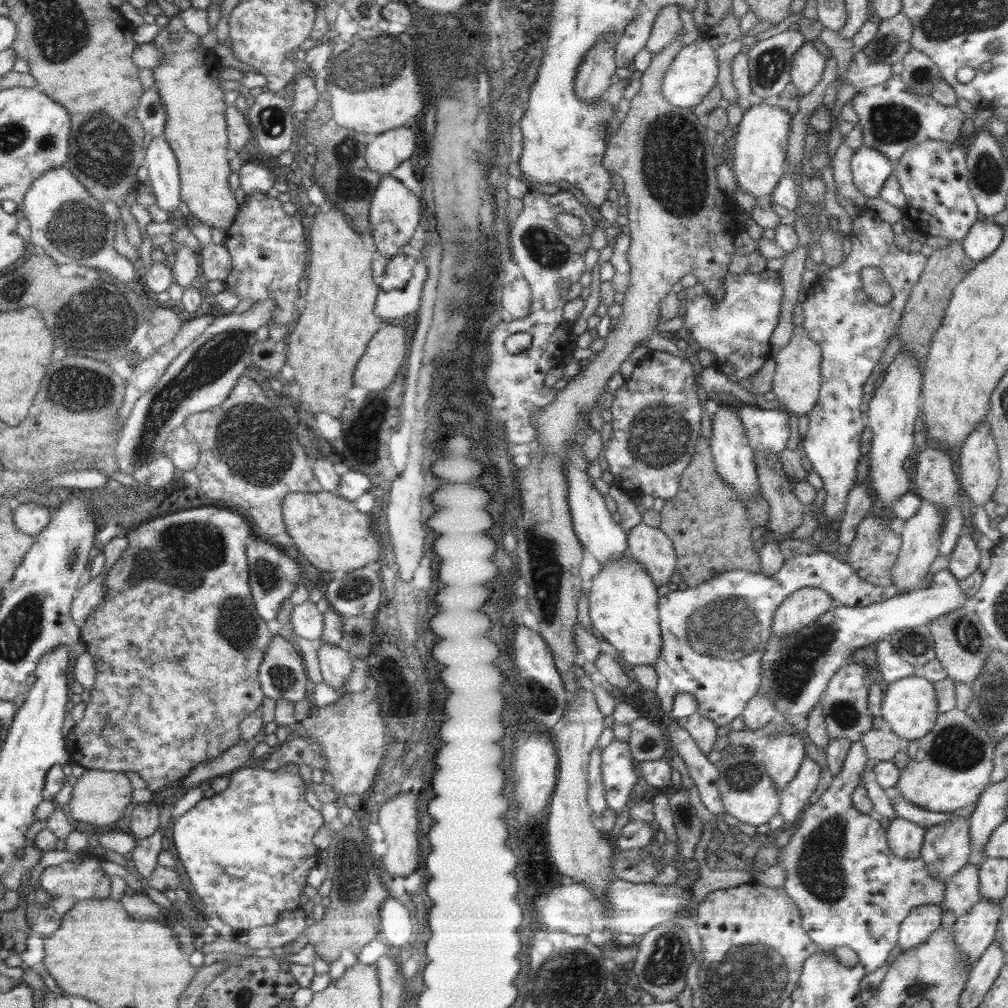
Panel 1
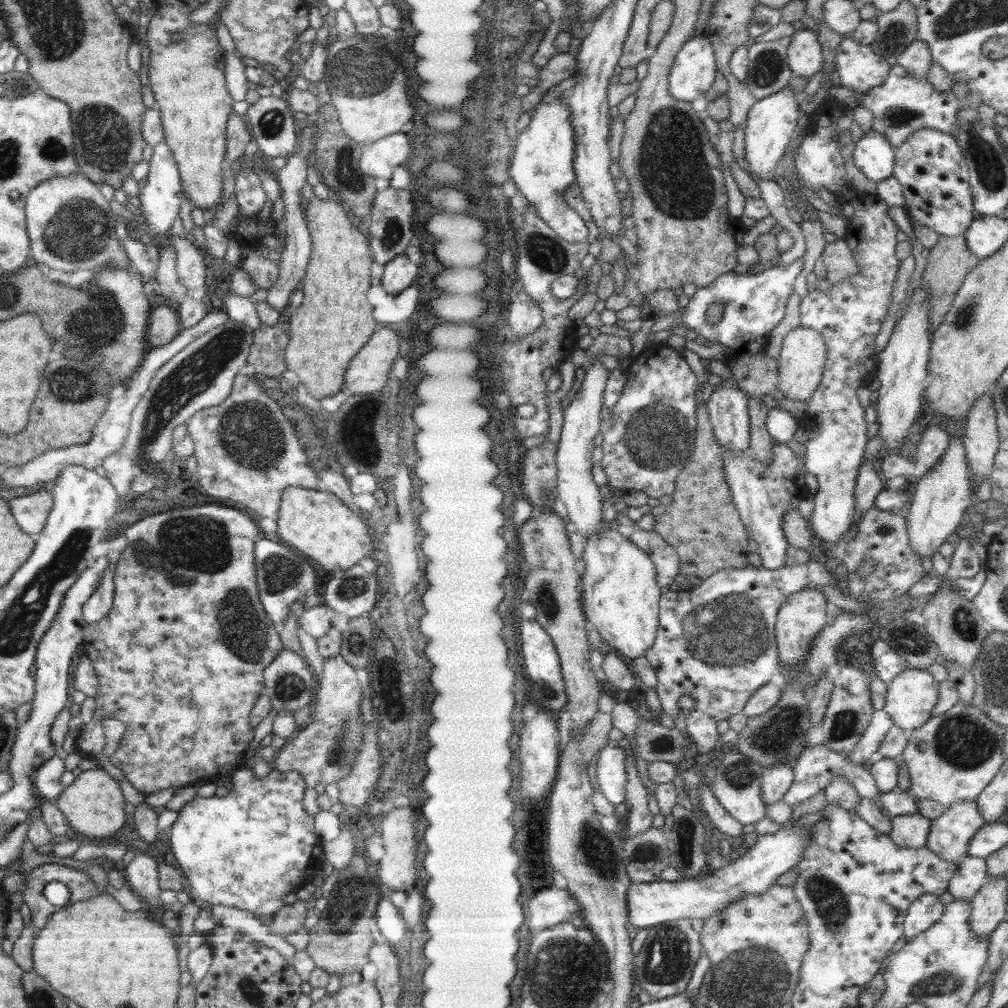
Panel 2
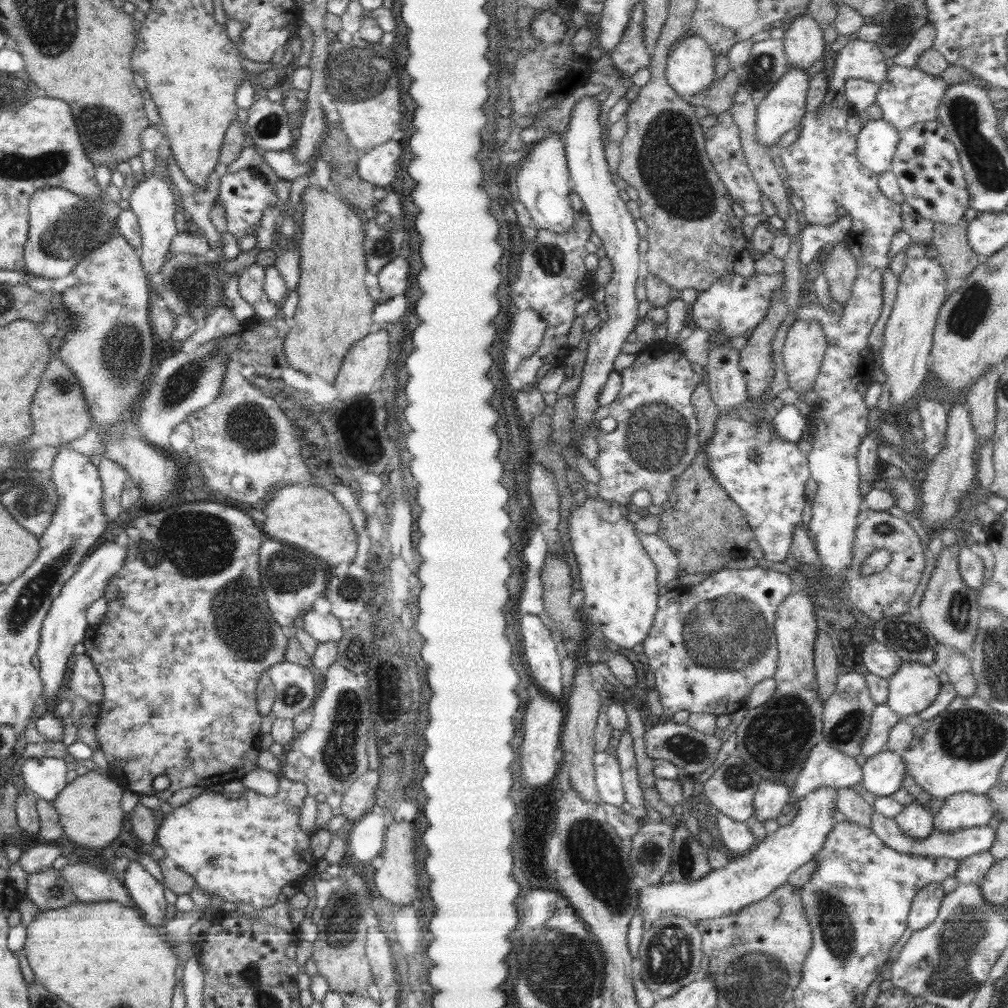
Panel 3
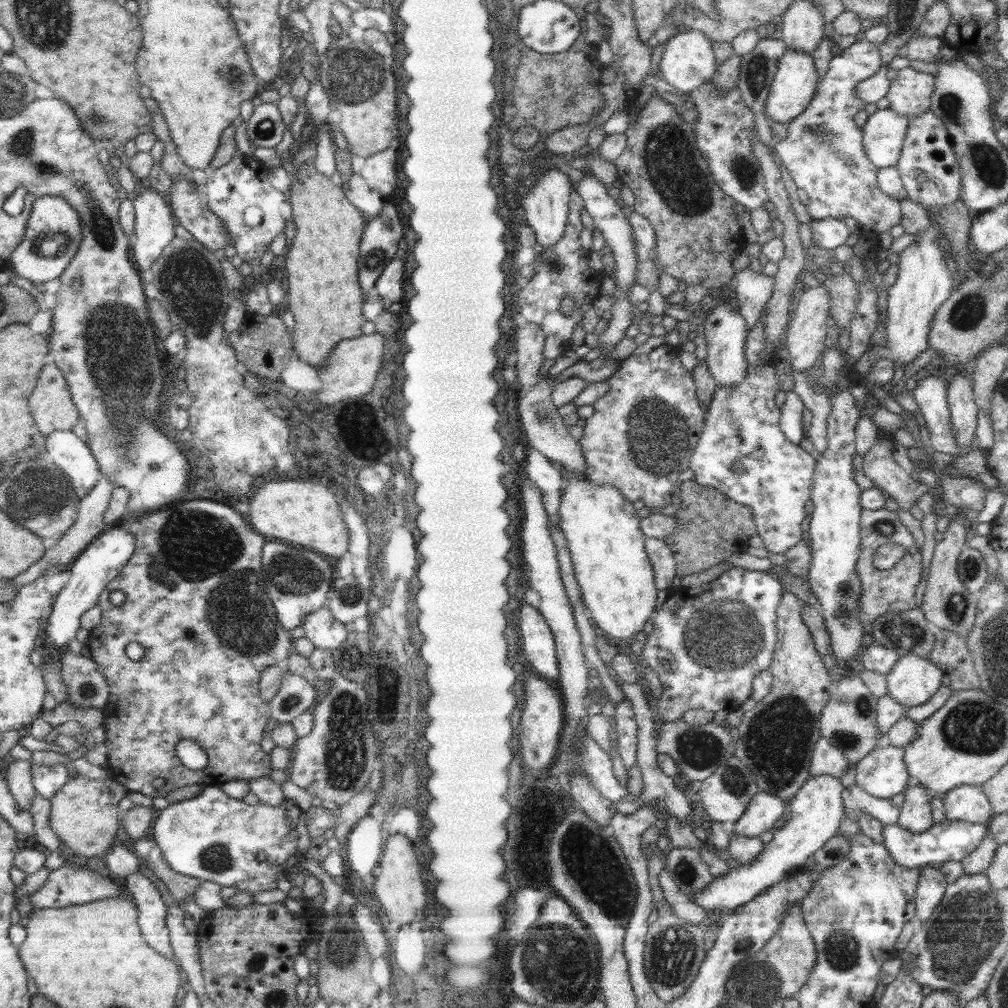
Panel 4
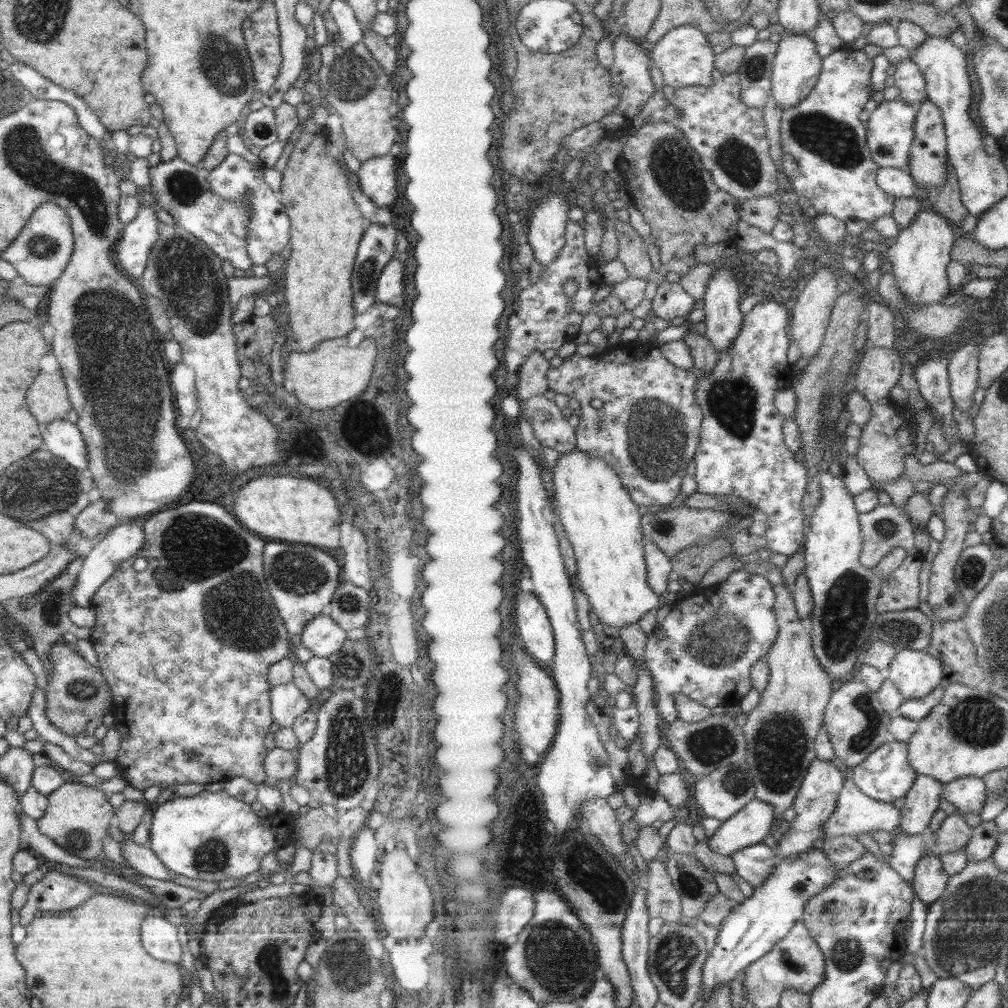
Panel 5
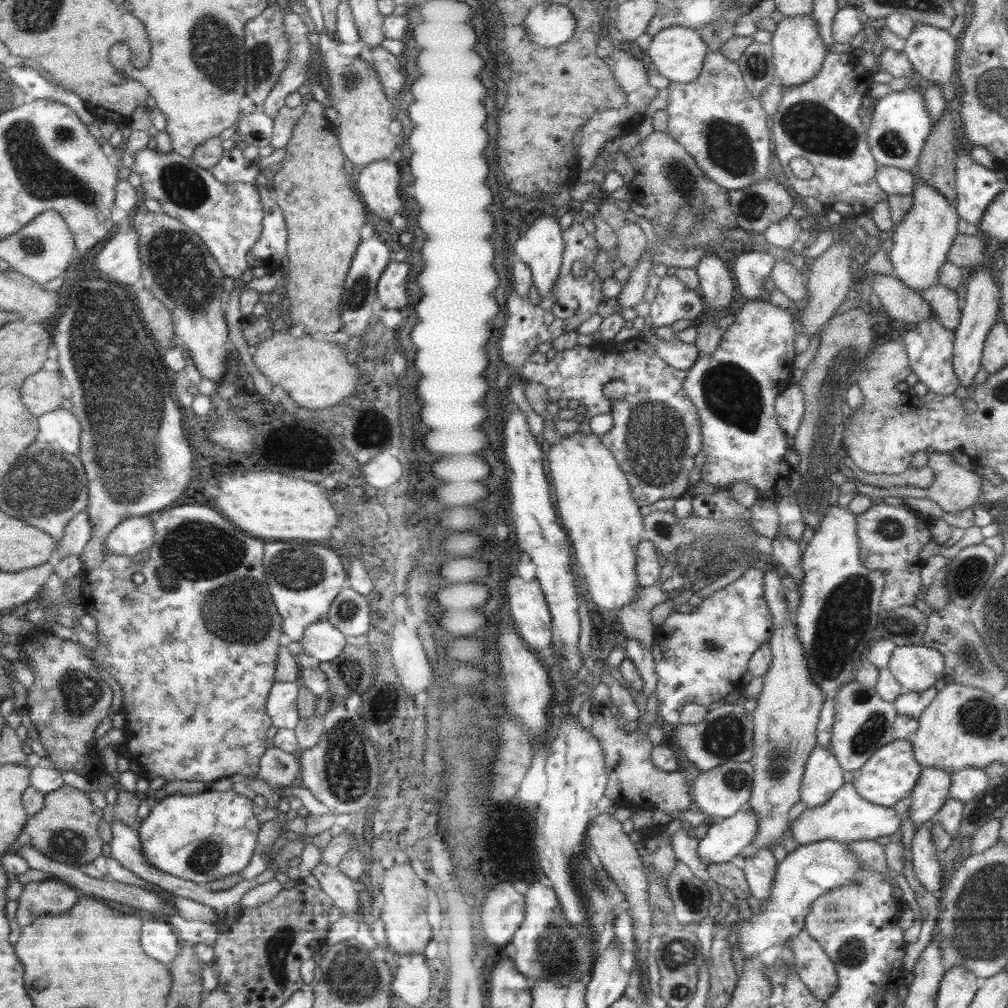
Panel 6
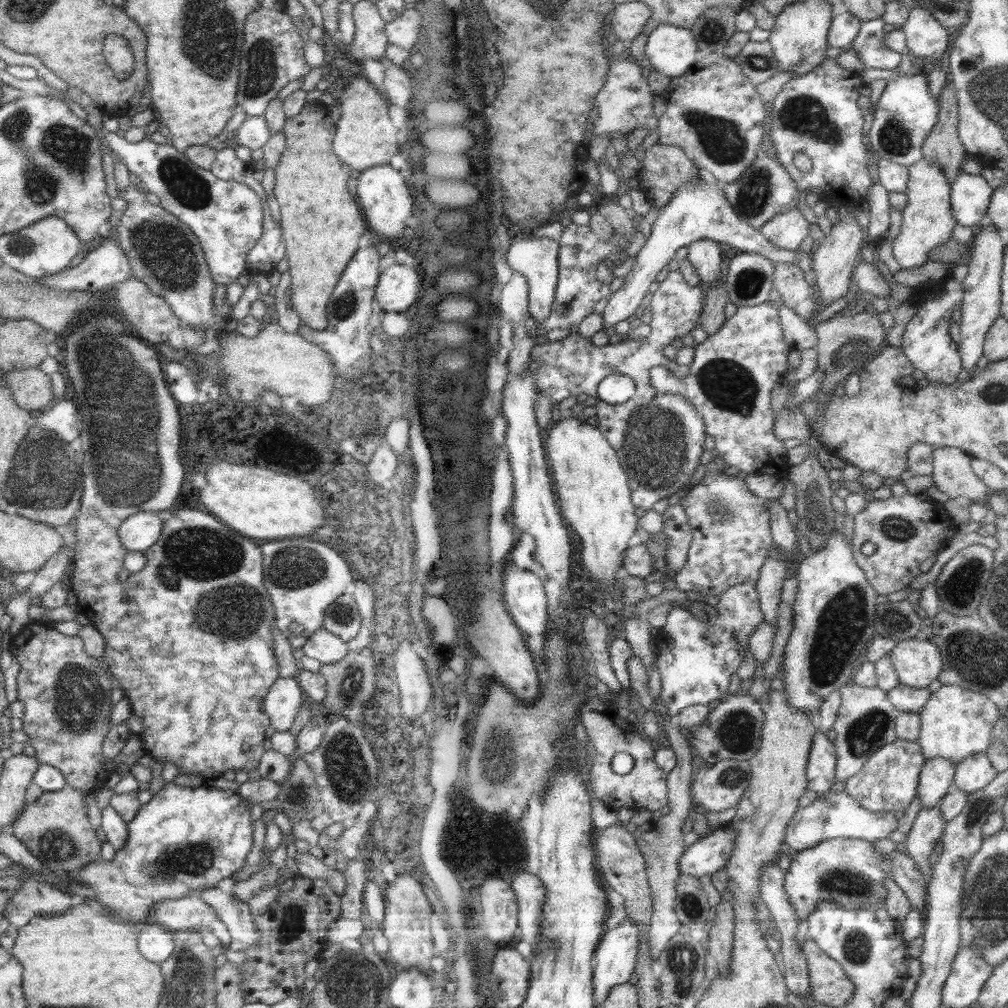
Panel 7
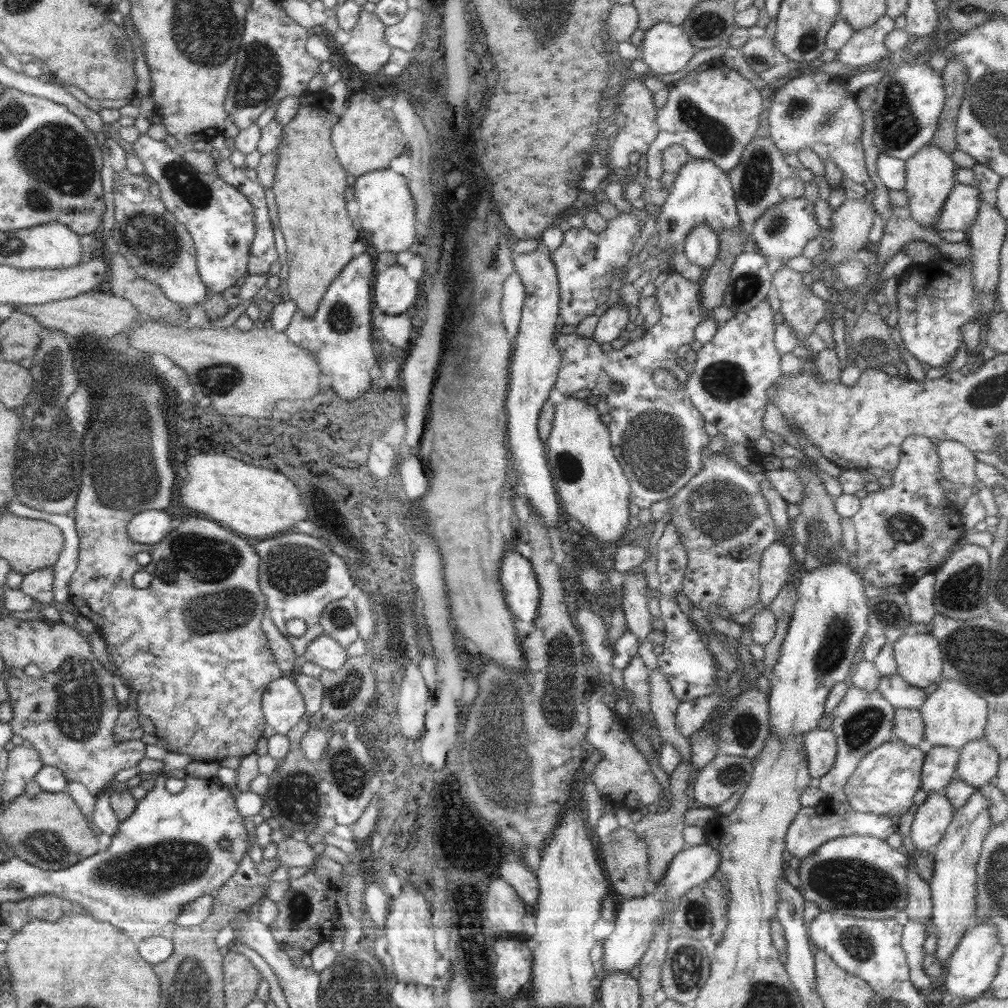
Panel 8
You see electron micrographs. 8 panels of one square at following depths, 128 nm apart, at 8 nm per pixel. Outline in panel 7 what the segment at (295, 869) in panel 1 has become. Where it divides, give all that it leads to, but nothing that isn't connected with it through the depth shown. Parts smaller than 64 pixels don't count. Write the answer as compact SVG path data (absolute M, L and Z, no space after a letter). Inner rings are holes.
M166 782L164 787L156 794L153 794L152 800L148 804L140 806L140 810L136 814L136 817L127 824L129 831L128 843L122 848L122 851L116 851L116 856L112 860L94 860L86 866L82 866L80 871L66 872L66 874L53 874L61 879L61 882L49 884L53 888L69 892L70 894L77 893L77 891L70 890L71 884L75 886L87 886L89 891L92 891L94 895L92 897L86 897L82 895L85 900L93 901L95 904L101 906L103 909L108 910L109 914L112 914L116 920L130 920L130 922L148 922L148 918L152 915L152 905L154 903L170 898L177 899L185 897L186 895L192 895L192 893L204 890L206 887L216 887L217 883L225 878L232 878L236 872L238 872L245 864L249 863L249 853L251 852L253 844L253 824L250 816L251 810L245 802L245 798L242 797L236 790L222 790L215 787L204 787L202 785L198 787L189 787L175 784L175 782ZM63 878L69 878L71 880L70 885L66 885L63 882Z

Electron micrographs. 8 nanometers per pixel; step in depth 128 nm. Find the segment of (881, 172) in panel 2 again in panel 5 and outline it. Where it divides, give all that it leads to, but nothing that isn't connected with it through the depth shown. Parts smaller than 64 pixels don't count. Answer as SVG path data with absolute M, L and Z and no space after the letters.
M899 97L880 102L879 106L870 113L867 128L867 145L874 162L879 167L908 168L910 159L910 145L914 139L914 124L916 121L917 108L910 106Z

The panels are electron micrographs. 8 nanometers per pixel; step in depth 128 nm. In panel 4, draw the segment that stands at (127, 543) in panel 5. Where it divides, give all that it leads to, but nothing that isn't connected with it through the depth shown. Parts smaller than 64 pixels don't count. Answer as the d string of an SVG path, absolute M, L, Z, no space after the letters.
M114 525L111 530L100 533L90 542L68 567L71 572L69 581L56 596L45 625L46 638L56 652L68 645L70 640L77 638L82 614L98 605L101 592L120 574L135 548L134 534Z

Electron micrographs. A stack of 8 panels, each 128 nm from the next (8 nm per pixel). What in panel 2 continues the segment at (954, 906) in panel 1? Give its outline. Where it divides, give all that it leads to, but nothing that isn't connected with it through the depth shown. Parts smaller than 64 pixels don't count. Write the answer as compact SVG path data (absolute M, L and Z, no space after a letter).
M972 855L959 860L947 889L947 892L954 896L954 900L970 902L978 890L989 882L985 861Z

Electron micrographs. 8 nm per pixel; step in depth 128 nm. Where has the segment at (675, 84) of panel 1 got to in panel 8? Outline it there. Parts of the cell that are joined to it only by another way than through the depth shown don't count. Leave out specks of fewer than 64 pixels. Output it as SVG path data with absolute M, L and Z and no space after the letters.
M670 23L654 24L645 31L640 46L640 59L648 66L648 71L658 77L682 70L697 48L690 42L681 25Z

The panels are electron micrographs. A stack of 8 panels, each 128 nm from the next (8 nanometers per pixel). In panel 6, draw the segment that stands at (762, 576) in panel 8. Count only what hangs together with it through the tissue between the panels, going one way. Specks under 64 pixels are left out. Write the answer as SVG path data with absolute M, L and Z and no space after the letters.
M776 566L773 570L766 570L763 571L763 581L764 581L764 599L766 599L766 603L768 604L768 607L770 608L770 613L772 616L772 636L770 636L770 650L772 652L772 660L770 663L770 668L766 671L766 674L763 676L763 688L761 691L761 694L758 700L756 701L756 708L750 712L752 716L752 722L754 722L754 732L752 735L753 743L752 743L752 752L753 755L750 757L750 764L753 766L753 781L752 781L752 790L751 790L751 796L750 801L748 802L748 807L750 807L750 810L755 812L755 814L758 816L759 823L758 823L758 833L756 836L756 839L749 845L749 849L747 849L747 853L751 853L755 850L762 849L762 848L772 848L775 846L780 839L784 837L783 833L788 829L788 813L791 809L791 807L800 801L800 787L802 784L802 779L804 776L806 761L808 760L808 757L810 754L812 754L812 751L814 748L816 748L817 745L817 724L819 721L819 714L820 710L822 710L822 706L824 702L826 701L827 695L824 694L824 691L812 681L812 671L810 671L810 667L808 667L808 659L806 659L806 655L804 655L804 647L802 647L802 641L798 639L798 635L796 635L796 624L794 623L794 615L788 612L788 604L786 601L786 596L784 595L784 586L780 583L782 578L778 575L776 572Z

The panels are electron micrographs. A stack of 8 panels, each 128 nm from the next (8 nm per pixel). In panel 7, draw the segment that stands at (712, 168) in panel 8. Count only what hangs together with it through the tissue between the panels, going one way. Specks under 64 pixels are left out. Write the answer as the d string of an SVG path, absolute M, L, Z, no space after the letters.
M703 173L696 182L680 186L674 196L662 206L657 219L652 225L650 237L635 254L633 270L624 277L624 283L616 292L610 294L606 308L602 311L604 327L614 326L620 321L625 321L636 312L642 299L655 287L658 272L666 266L674 264L674 254L681 246L688 246L694 240L710 238L732 252L756 253L775 263L797 263L797 252L786 250L773 245L762 233L743 220L738 215L730 202L726 200L726 194L722 192L721 185L710 176Z

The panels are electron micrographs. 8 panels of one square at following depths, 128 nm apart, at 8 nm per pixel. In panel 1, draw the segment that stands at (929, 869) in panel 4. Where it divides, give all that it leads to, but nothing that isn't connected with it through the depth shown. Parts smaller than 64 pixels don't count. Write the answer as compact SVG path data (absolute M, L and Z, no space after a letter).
M922 904L912 908L901 922L898 945L902 951L910 951L930 939L930 934L941 927L942 911L939 905Z

